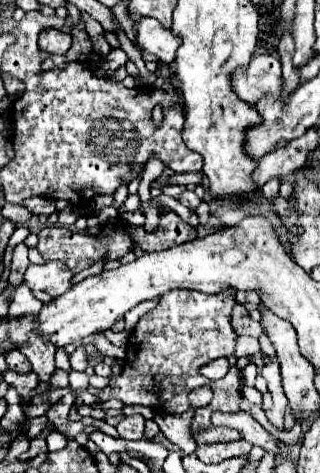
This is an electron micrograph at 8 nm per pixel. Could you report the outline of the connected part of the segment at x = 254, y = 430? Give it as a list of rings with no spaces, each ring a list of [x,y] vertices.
[[[213,411],[211,423],[213,425],[231,427],[231,429],[239,431],[245,441],[249,441],[251,445],[261,445],[265,451],[275,451],[275,455],[283,455],[283,457],[289,455],[287,451],[281,451],[277,447],[277,443],[273,441],[273,437],[247,411],[231,411],[231,413]]]

